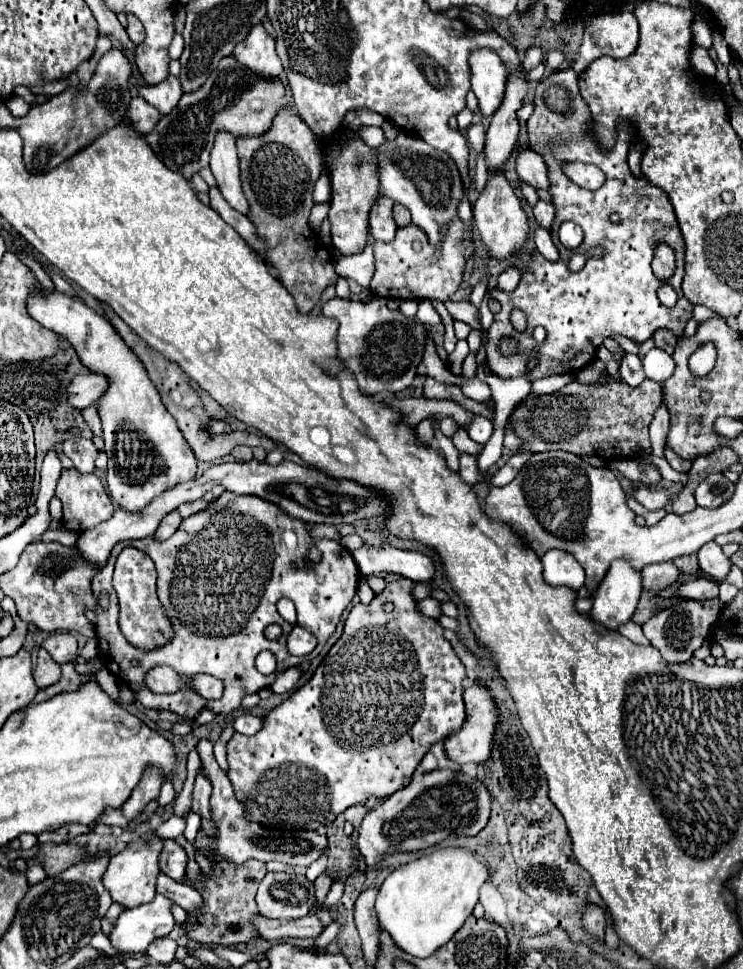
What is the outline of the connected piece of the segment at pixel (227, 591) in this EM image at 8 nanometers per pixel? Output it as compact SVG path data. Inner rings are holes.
M224 491L208 509L184 519L182 527L170 539L158 541L156 537L144 537L144 539L134 539L134 541L120 541L112 549L106 567L102 567L102 571L92 581L92 591L94 591L96 597L100 595L100 591L106 591L110 595L110 609L102 611L100 607L96 607L96 615L98 615L98 623L96 623L98 657L104 663L104 667L116 679L120 679L122 683L126 683L130 687L136 701L140 701L144 707L168 709L168 711L174 711L174 713L178 713L178 715L182 715L184 719L190 719L190 721L196 719L198 713L204 707L218 713L218 715L228 715L228 713L232 713L234 709L240 707L240 703L246 695L252 695L252 693L258 693L264 687L270 687L278 673L282 673L290 667L296 667L304 661L310 661L322 651L326 641L336 631L336 625L340 623L340 617L342 617L344 609L352 603L352 599L356 595L356 589L358 589L358 581L360 581L360 571L358 571L358 567L356 567L356 563L354 563L354 559L352 559L352 555L346 547L342 547L336 541L328 541L328 539L316 539L314 541L310 537L310 533L306 531L306 523L298 521L298 519L292 519L290 515L282 513L278 509L278 505L272 505L264 499L254 497L254 495L236 495L236 493ZM286 529L294 531L296 537L298 537L298 545L296 545L294 551L288 549L286 543L282 541L282 533ZM312 543L322 551L322 561L316 565L316 569L308 559L308 549L310 549ZM124 547L138 547L140 551L150 555L150 559L156 563L156 569L158 569L158 599L164 605L166 615L172 619L174 631L176 631L174 639L164 649L138 651L136 647L130 647L130 643L126 643L126 637L118 631L116 621L119 617L119 602L110 581L112 581L112 567L116 563L116 557ZM282 597L288 597L288 599L294 601L296 613L298 613L296 625L304 627L306 631L310 631L318 639L318 647L306 657L292 657L286 649L286 639L288 639L288 633L290 633L292 625L288 621L284 621L276 611L276 603ZM272 623L278 623L282 627L282 635L274 641L264 637L264 629ZM260 651L272 651L274 653L274 657L278 659L276 673L262 675L262 673L256 671L254 661L256 661L256 655ZM132 659L138 659L140 665L132 667L132 663L130 663ZM156 665L172 665L180 675L184 675L188 679L196 673L214 675L216 679L220 679L224 683L224 695L216 701L206 701L190 689L184 689L184 691L178 691L178 693L172 693L172 695L152 693L144 683L144 675Z

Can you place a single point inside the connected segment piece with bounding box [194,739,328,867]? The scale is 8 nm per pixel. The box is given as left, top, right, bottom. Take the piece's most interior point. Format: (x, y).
(237, 839)

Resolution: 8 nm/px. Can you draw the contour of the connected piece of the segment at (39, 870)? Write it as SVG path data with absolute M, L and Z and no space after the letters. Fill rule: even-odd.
M26 861L26 867L28 867L28 871L26 871L28 885L34 885L34 883L46 879L46 871L44 871L44 867L40 867L38 861Z

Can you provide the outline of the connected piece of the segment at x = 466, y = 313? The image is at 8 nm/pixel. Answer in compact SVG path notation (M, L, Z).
M448 300L444 304L454 320L464 321L472 329L481 329L480 321L477 317L478 310L469 301L453 302Z

